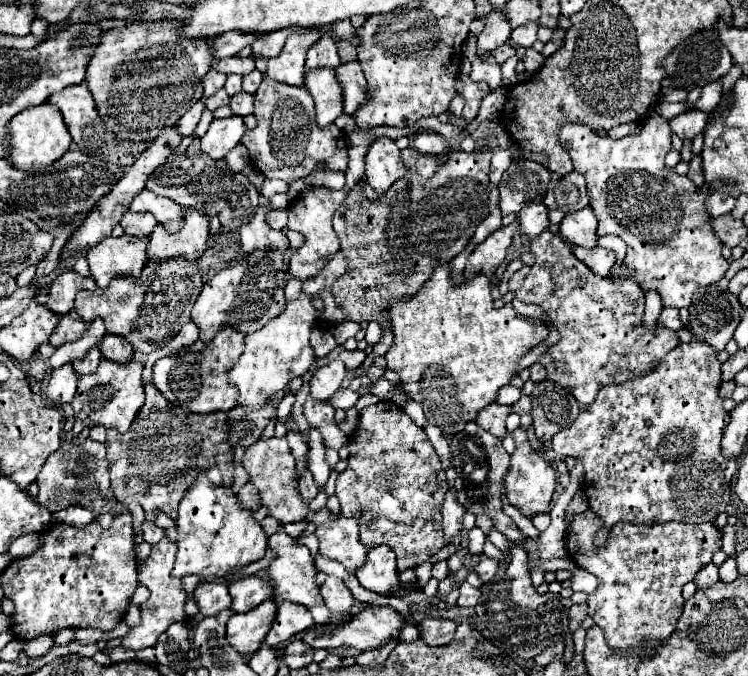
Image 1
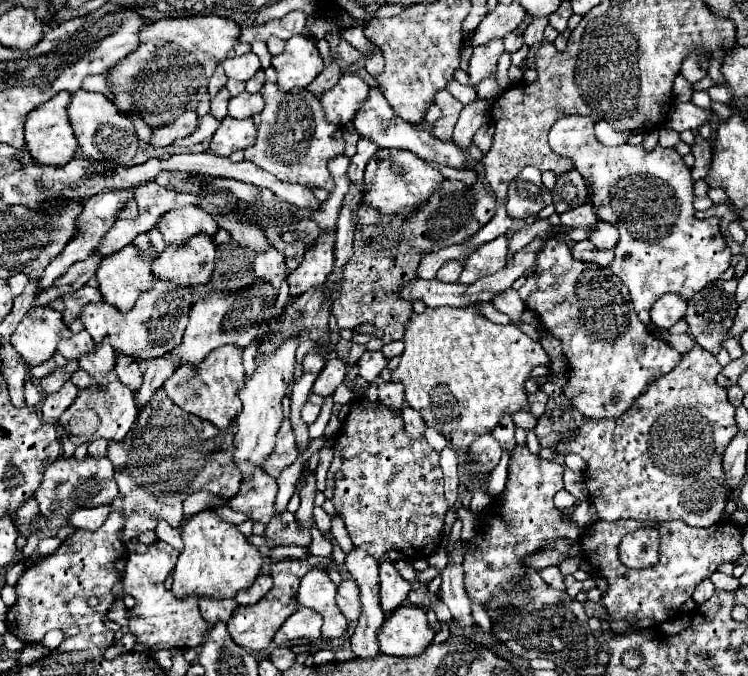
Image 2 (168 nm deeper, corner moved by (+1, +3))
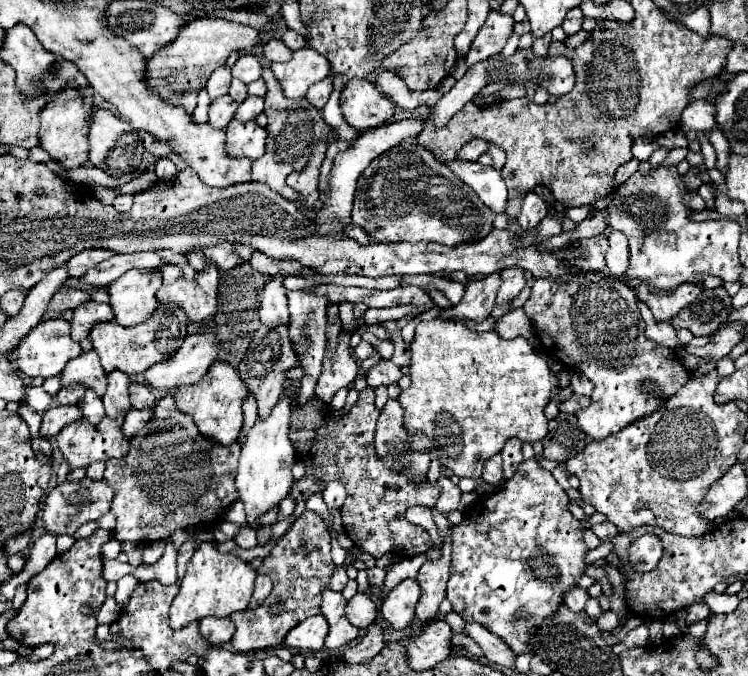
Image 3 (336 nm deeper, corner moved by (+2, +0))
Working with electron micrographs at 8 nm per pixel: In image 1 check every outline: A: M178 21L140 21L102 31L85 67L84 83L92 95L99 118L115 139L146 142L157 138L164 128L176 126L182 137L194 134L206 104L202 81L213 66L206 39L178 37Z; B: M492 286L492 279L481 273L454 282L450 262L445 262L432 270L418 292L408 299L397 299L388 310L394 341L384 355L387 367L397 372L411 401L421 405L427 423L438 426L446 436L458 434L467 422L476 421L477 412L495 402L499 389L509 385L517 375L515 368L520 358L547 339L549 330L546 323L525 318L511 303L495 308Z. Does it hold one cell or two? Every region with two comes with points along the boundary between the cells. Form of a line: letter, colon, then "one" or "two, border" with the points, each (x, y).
A: two, border (202, 98), (195, 101), (180, 116), (176, 124)
B: one

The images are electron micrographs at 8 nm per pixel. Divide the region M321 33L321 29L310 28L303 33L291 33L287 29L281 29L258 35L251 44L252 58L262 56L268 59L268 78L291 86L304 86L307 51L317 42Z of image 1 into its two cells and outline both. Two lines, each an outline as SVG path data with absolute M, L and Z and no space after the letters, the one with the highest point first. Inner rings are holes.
M310 28L307 32L292 32L286 38L280 54L268 58L266 75L276 82L291 86L304 86L304 69L307 51L317 42L321 29Z
M281 29L273 33L258 35L257 39L251 44L252 58L271 58L280 54L283 50L286 38L291 34L287 29Z

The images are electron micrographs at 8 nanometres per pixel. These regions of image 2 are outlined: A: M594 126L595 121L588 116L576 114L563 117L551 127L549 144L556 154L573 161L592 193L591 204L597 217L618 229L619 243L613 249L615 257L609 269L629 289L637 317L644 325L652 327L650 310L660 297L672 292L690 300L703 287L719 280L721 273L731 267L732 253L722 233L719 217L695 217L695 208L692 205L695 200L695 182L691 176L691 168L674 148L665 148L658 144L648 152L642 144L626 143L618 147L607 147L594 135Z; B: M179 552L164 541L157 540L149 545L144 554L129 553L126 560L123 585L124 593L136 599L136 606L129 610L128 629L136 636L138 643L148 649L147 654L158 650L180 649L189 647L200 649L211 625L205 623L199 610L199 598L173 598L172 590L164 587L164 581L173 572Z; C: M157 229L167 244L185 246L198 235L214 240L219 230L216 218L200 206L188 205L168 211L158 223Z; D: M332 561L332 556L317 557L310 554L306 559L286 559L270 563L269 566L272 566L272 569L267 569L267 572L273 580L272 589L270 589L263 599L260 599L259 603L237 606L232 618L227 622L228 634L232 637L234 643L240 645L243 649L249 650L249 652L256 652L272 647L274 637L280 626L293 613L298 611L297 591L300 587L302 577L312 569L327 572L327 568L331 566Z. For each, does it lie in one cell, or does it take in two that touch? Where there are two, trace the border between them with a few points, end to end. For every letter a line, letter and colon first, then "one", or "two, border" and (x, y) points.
A: one
B: one
C: one
D: one

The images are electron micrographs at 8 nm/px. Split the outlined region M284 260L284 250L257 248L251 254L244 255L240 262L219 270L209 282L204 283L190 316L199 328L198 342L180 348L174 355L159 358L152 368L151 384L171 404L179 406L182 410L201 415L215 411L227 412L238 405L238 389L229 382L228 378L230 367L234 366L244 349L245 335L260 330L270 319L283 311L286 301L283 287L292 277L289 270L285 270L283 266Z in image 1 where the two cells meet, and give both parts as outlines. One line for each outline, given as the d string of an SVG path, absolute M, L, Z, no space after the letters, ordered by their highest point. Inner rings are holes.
M257 248L251 254L244 255L240 262L219 270L209 282L204 283L190 316L199 328L199 339L210 342L225 325L233 326L243 335L250 334L278 316L285 307L283 287L292 277L283 266L284 260L284 250Z
M221 326L210 342L198 339L198 342L180 348L174 355L155 361L151 384L165 399L182 410L201 415L215 411L227 412L239 401L238 389L229 382L228 375L230 367L234 366L244 349L244 339L245 335L233 326Z

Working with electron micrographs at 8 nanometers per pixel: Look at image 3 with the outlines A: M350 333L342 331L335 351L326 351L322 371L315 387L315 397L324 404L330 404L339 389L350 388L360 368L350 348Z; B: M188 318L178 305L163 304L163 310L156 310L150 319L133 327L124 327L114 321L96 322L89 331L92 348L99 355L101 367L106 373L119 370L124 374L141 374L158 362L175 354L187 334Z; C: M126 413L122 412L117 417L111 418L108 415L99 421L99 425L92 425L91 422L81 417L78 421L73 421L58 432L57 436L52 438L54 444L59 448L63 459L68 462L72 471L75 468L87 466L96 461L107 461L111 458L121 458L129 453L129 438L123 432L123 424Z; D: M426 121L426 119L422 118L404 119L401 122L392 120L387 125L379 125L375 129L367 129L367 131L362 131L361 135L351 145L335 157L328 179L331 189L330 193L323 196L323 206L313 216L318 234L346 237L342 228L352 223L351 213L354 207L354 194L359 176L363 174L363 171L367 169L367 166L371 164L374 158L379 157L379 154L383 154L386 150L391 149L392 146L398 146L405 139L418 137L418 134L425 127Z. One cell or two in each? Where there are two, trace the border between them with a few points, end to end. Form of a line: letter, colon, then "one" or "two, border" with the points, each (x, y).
A: one
B: one
C: one
D: one

